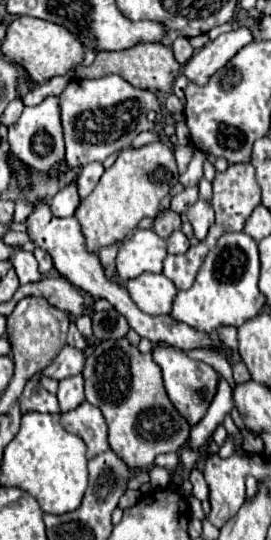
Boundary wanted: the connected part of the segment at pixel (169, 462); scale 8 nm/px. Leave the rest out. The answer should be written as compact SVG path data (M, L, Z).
M166 453L166 455L158 455L158 457L154 459L154 465L170 471L170 475L174 477L174 473L176 473L176 469L178 469L178 465L180 465L180 459L178 459L176 453Z

